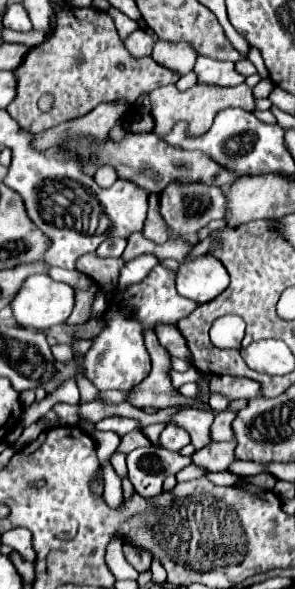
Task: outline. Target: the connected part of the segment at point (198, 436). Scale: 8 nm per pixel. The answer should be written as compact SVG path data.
M183 408L183 410L175 412L169 420L169 424L177 424L179 428L185 428L189 432L191 444L195 448L203 448L211 442L209 440L211 422L213 422L211 412L201 412L201 410L193 410L193 408Z

